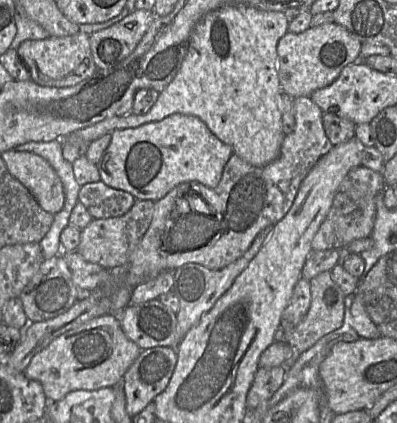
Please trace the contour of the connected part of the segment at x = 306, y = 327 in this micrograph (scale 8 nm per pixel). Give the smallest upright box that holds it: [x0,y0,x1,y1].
[285,271,345,367]

